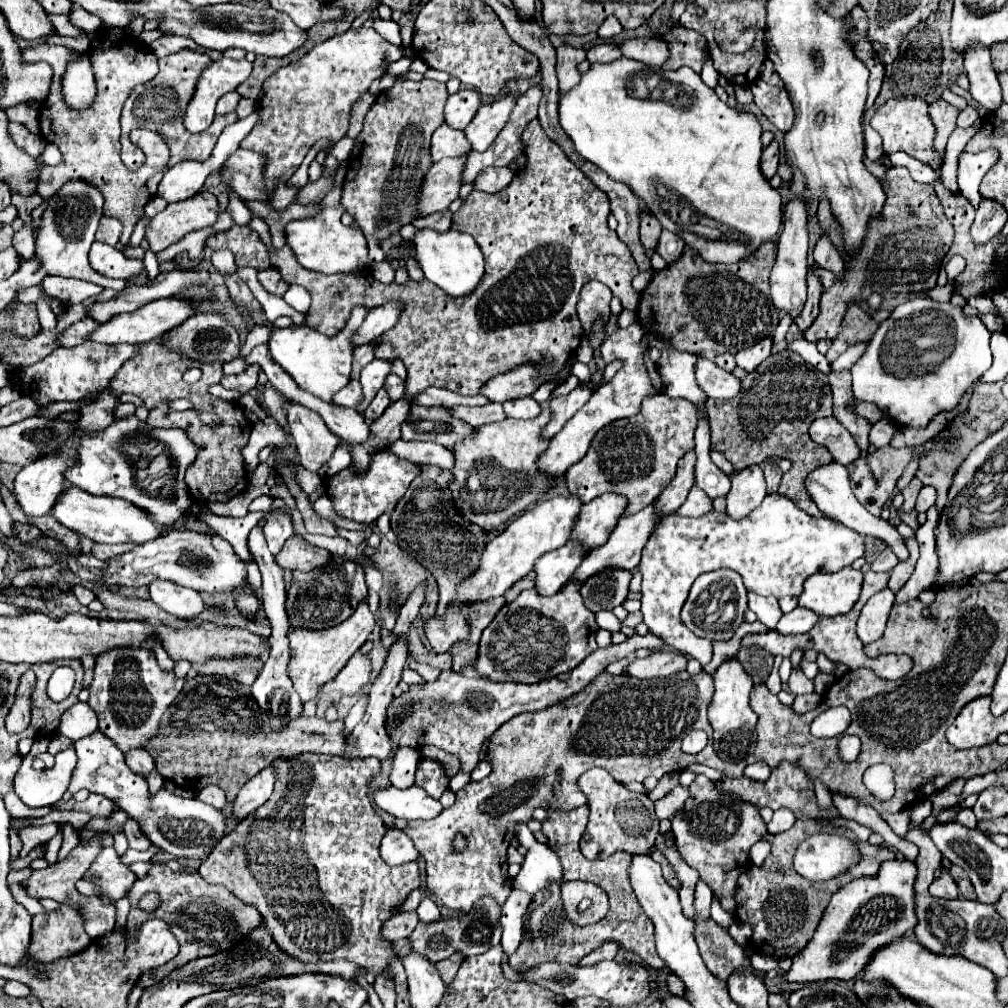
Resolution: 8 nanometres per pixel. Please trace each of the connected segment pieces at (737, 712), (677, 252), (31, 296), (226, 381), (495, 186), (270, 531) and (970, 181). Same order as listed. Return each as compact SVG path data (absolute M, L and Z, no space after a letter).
M737 658L725 660L713 674L715 678L715 696L709 704L709 724L713 728L713 748L717 756L725 762L739 762L753 754L757 744L757 714L749 706L749 692L753 688L753 678L745 672Z
M663 230L661 232L661 238L659 238L659 244L657 244L655 250L669 264L669 262L673 262L673 258L679 258L683 254L683 246L685 246L685 242L681 242L681 238L677 238L675 234Z
M34 286L31 288L24 288L19 291L19 302L27 304L27 303L35 303L36 300L45 295L42 288L38 286Z
M253 364L249 366L245 372L237 376L223 376L221 384L223 384L225 388L235 388L235 390L241 390L241 392L248 392L257 385L260 369L259 365Z
M489 168L475 178L475 188L483 192L497 192L503 190L511 182L511 178L513 178L511 168Z
M275 512L275 514L267 516L265 526L263 526L263 532L265 532L265 538L267 538L269 550L273 554L279 554L281 548L283 548L283 544L285 544L285 540L289 536L293 536L293 526L291 526L289 514Z
M993 148L984 153L959 154L959 168L957 168L957 182L959 190L965 192L965 196L971 200L971 204L977 208L981 194L979 194L979 184L989 166L994 166L998 160L999 152Z

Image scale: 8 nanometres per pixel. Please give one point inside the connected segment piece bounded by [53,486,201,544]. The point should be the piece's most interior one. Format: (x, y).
(105, 520)

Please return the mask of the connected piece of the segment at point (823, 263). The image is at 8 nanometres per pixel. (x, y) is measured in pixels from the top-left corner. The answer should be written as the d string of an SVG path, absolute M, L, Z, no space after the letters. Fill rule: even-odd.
M825 232L821 234L821 238L819 238L819 242L817 242L815 250L813 250L813 256L815 256L815 262L821 268L829 268L829 270L833 270L837 274L837 278L841 278L841 274L843 274L843 260L841 260L837 248L833 246L831 238Z

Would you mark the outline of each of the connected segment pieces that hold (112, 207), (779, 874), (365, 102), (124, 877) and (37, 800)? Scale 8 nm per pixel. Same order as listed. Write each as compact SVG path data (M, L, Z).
M101 34L99 44L91 48L91 62L97 72L97 102L93 102L93 110L87 110L85 114L77 114L75 110L69 110L69 106L65 106L65 100L61 98L61 74L65 72L65 64L69 60L67 48L41 44L41 46L25 48L21 56L23 56L23 62L27 64L47 62L53 68L51 90L41 104L39 122L41 122L41 134L45 136L47 142L53 142L53 144L57 142L59 150L65 156L65 162L63 166L55 166L55 168L45 166L45 170L41 172L41 186L39 186L41 198L49 200L49 196L55 196L61 190L61 186L71 178L87 180L105 198L103 214L109 218L121 220L123 234L119 242L123 246L129 244L133 226L143 216L143 206L151 198L147 190L147 180L157 172L161 172L169 162L162 137L156 132L143 128L133 130L130 133L130 140L143 150L146 157L145 166L137 172L127 172L127 168L123 168L120 157L120 117L123 102L129 98L135 86L149 82L157 74L155 54L141 40L137 42L133 38L131 42L129 36L113 38L113 36Z
M797 820L791 830L773 834L773 836L771 834L765 836L765 840L773 842L773 852L769 854L769 858L765 858L765 862L761 866L751 866L743 874L743 878L737 886L739 906L735 910L735 918L737 918L737 922L749 924L753 928L751 946L755 952L761 952L767 956L777 956L777 958L795 956L811 940L811 936L821 920L821 914L831 900L831 894L835 894L841 886L849 884L857 876L867 876L867 874L879 872L883 862L895 858L895 852L891 852L887 848L871 846L869 842L851 840L859 848L859 862L855 862L847 872L839 874L837 878L819 880L819 882L807 880L793 870L791 860L793 860L797 846L803 840L807 840L811 834L819 834L819 832L823 832L823 828L815 820Z
M369 92L357 100L357 104L353 106L353 112L351 112L351 124L349 124L349 132L347 132L349 138L355 138L359 134L359 130L363 126L363 118L369 112L369 108L373 106L373 102L375 102L375 96Z
M103 848L97 860L93 862L93 868L85 874L85 880L89 880L91 874L99 876L97 886L101 886L103 894L107 894L111 900L119 900L127 894L127 890L133 886L137 876L119 862L119 856L115 848Z
M63 750L55 754L53 768L19 768L15 776L15 792L31 808L49 806L61 800L67 792L75 766L77 754L73 750Z

